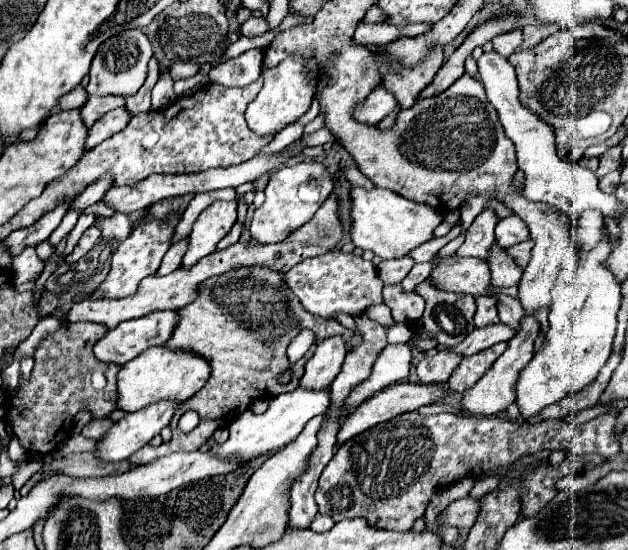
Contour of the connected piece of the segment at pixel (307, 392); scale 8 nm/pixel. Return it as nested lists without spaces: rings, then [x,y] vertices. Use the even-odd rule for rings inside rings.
[[[298,387],[296,391],[276,395],[270,399],[270,407],[266,409],[266,413],[254,415],[252,411],[246,411],[240,417],[236,417],[236,421],[232,421],[232,425],[230,425],[228,441],[224,445],[214,443],[212,451],[218,453],[220,457],[236,455],[236,457],[242,457],[246,461],[252,461],[264,453],[276,451],[284,445],[288,445],[290,441],[294,441],[312,417],[326,413],[328,405],[330,405],[330,387],[324,387],[324,389]]]

